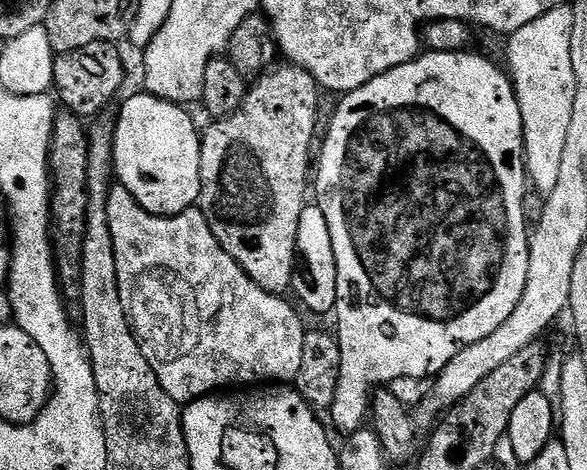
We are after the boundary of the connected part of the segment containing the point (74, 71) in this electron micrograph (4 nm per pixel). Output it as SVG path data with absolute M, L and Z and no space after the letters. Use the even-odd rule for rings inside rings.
M99 42L86 44L86 48L74 52L57 54L52 85L59 105L67 113L75 114L81 120L92 120L108 110L107 106L124 86L124 58L120 49L115 42Z

